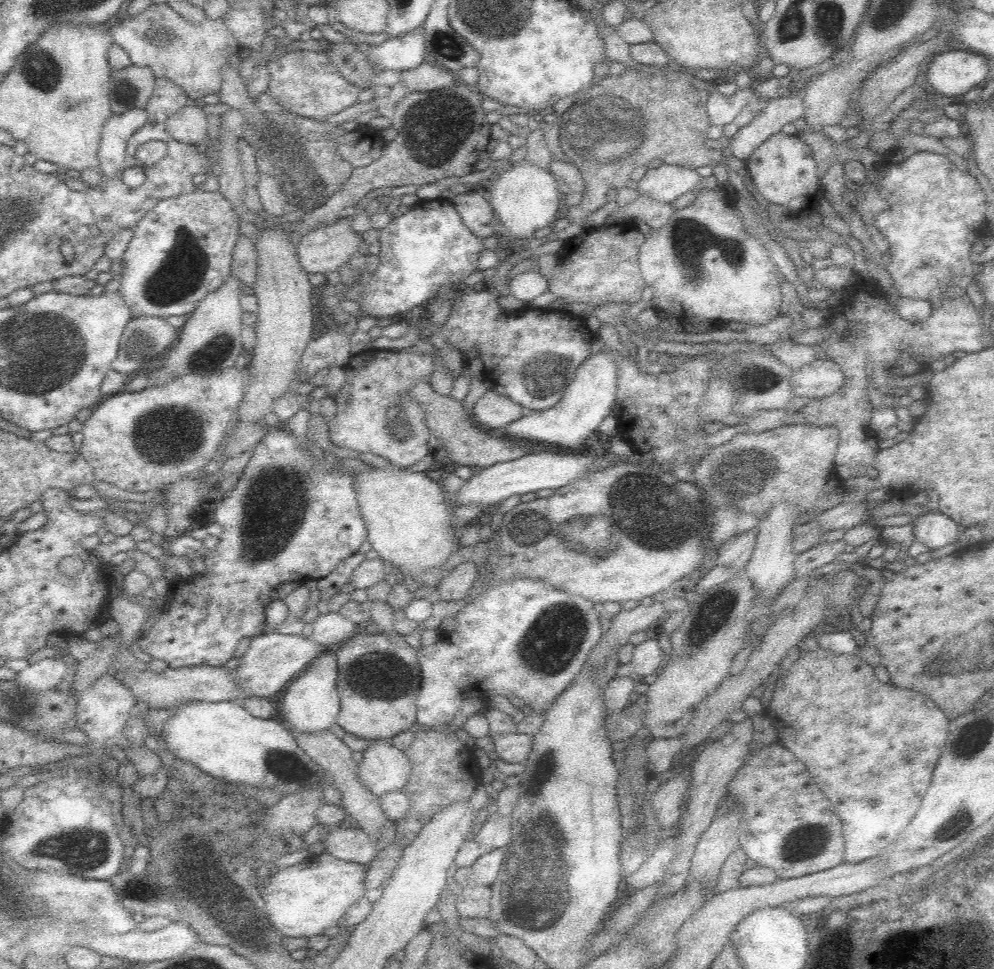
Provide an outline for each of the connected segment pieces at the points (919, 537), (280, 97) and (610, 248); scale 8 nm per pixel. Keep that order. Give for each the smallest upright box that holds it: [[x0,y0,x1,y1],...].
[[913,510,960,550],[266,49,361,121],[549,222,647,308]]

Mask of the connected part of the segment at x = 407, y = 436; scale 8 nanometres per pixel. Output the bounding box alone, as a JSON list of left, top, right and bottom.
[328,349,435,469]

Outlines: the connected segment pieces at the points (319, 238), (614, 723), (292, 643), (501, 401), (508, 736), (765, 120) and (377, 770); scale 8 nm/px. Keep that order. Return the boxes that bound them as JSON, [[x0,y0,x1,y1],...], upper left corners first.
[[296,218,361,273],[606,695,647,742],[232,630,325,698],[470,389,522,431],[489,731,533,764],[729,93,804,160],[358,739,411,798]]

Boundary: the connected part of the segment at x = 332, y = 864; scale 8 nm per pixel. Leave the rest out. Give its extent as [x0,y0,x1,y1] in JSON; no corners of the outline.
[260,851,368,938]

